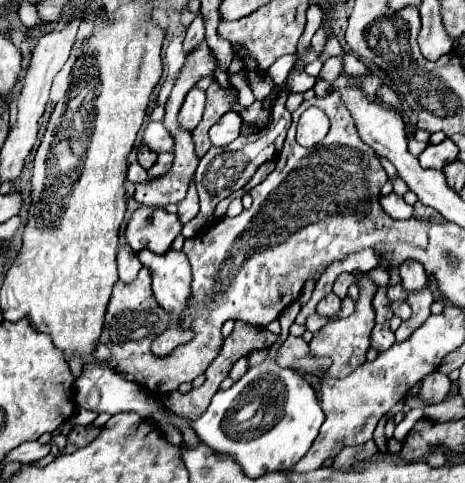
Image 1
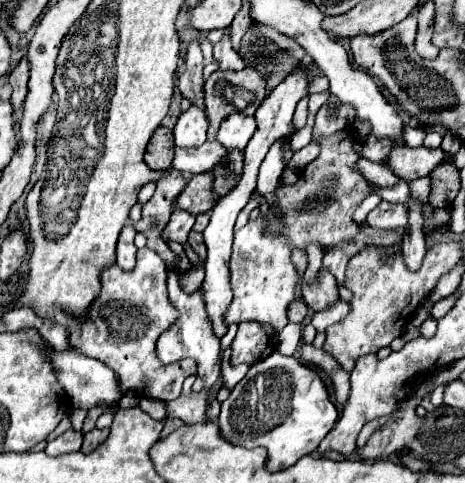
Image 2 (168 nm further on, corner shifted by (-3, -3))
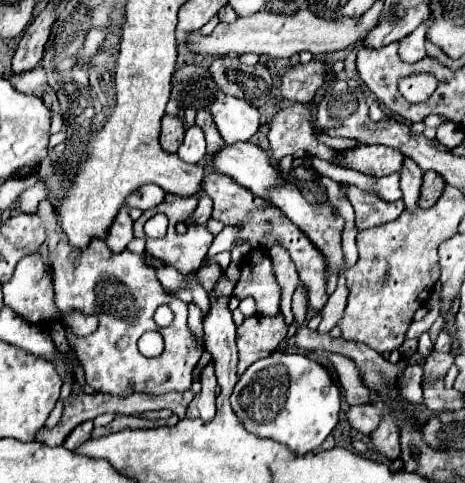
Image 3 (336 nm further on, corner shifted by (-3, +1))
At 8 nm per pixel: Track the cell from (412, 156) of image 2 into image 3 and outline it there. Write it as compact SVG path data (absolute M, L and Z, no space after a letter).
M358 145L354 149L344 151L342 163L350 169L356 169L360 173L368 173L374 177L384 177L392 173L400 173L404 165L404 155L386 145Z

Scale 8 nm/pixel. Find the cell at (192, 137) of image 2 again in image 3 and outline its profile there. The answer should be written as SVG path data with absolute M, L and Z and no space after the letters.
M192 125L186 129L184 143L178 149L178 155L186 163L200 163L202 157L206 155L206 143L204 143L204 133L200 131L198 125Z

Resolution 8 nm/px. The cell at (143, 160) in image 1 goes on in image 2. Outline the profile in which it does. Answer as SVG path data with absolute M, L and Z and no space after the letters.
M158 127L148 143L146 149L146 165L150 169L170 169L172 159L174 159L174 139L172 139L172 129L168 127Z

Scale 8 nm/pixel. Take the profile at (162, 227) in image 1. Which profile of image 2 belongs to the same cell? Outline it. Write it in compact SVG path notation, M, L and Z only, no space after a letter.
M176 209L170 217L170 223L168 227L164 229L162 237L164 241L176 241L176 243L186 243L188 239L188 233L192 231L192 225L194 225L196 217L188 211L182 211L182 209Z

